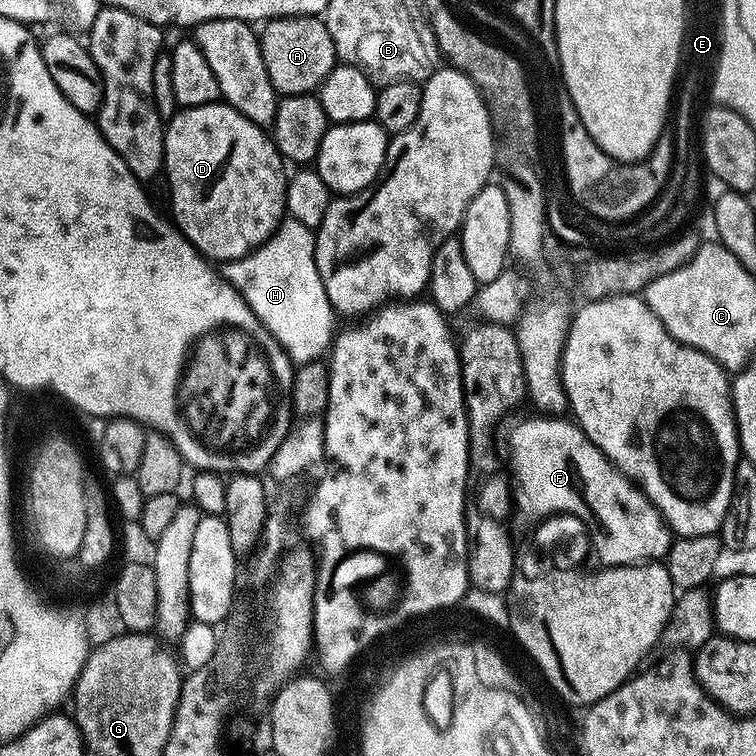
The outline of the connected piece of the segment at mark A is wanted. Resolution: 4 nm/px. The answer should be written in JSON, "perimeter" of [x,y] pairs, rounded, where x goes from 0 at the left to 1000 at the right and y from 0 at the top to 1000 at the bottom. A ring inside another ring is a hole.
{"perimeter":[[[372,21],[368,26],[353,28],[348,33],[349,44],[343,44],[344,70],[347,82],[352,87],[352,98],[362,114],[362,119],[372,128],[406,127],[417,123],[429,106],[446,89],[442,56],[437,50],[437,40],[431,40],[423,21]]]}

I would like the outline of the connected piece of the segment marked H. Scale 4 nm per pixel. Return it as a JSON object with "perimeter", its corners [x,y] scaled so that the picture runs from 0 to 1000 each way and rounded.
{"perimeter":[[[385,288],[372,291],[365,308],[352,321],[320,341],[300,345],[294,364],[320,389],[331,410],[336,410],[360,446],[374,458],[388,483],[423,476],[438,462],[447,438],[447,418],[439,411],[437,394],[431,394],[431,378],[426,378],[421,362],[414,303]]]}

